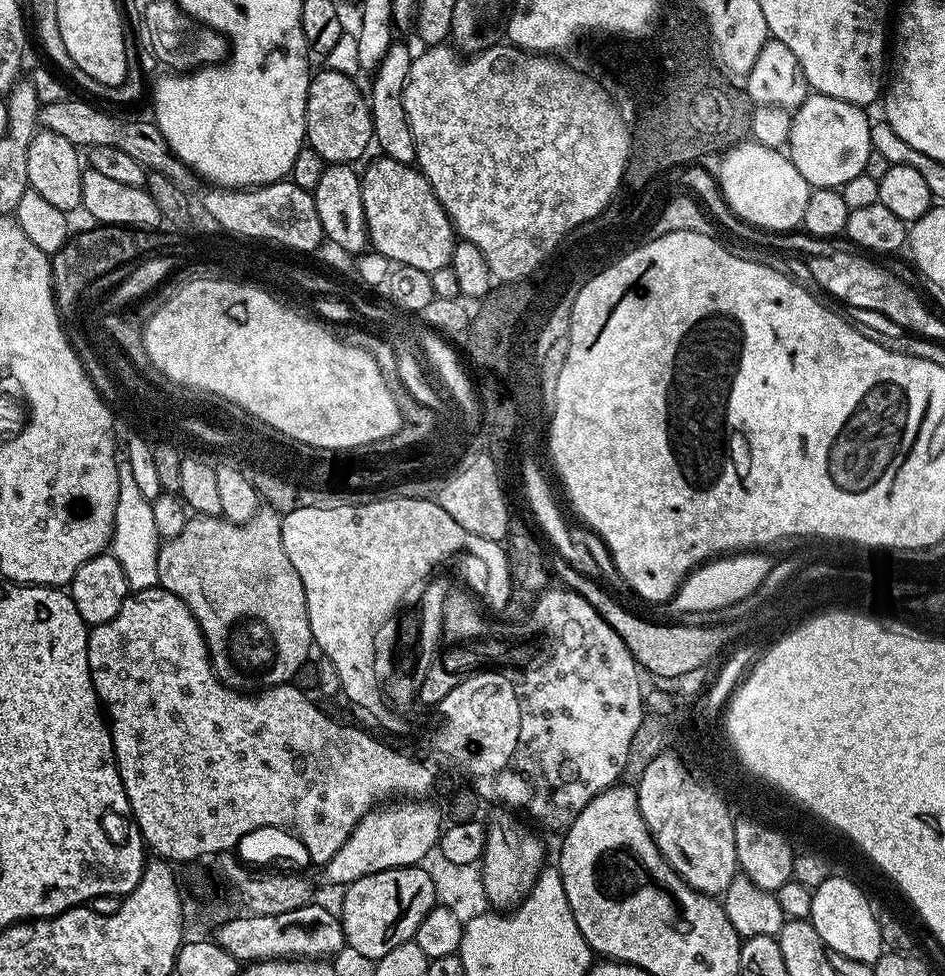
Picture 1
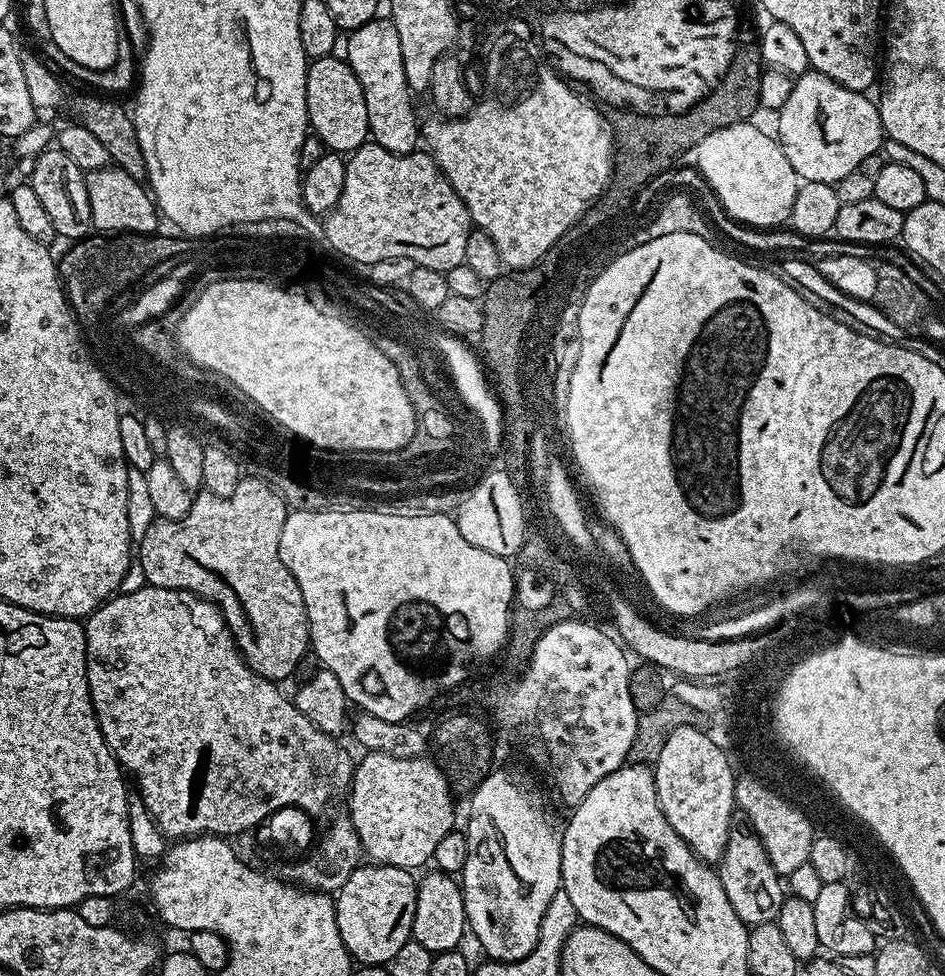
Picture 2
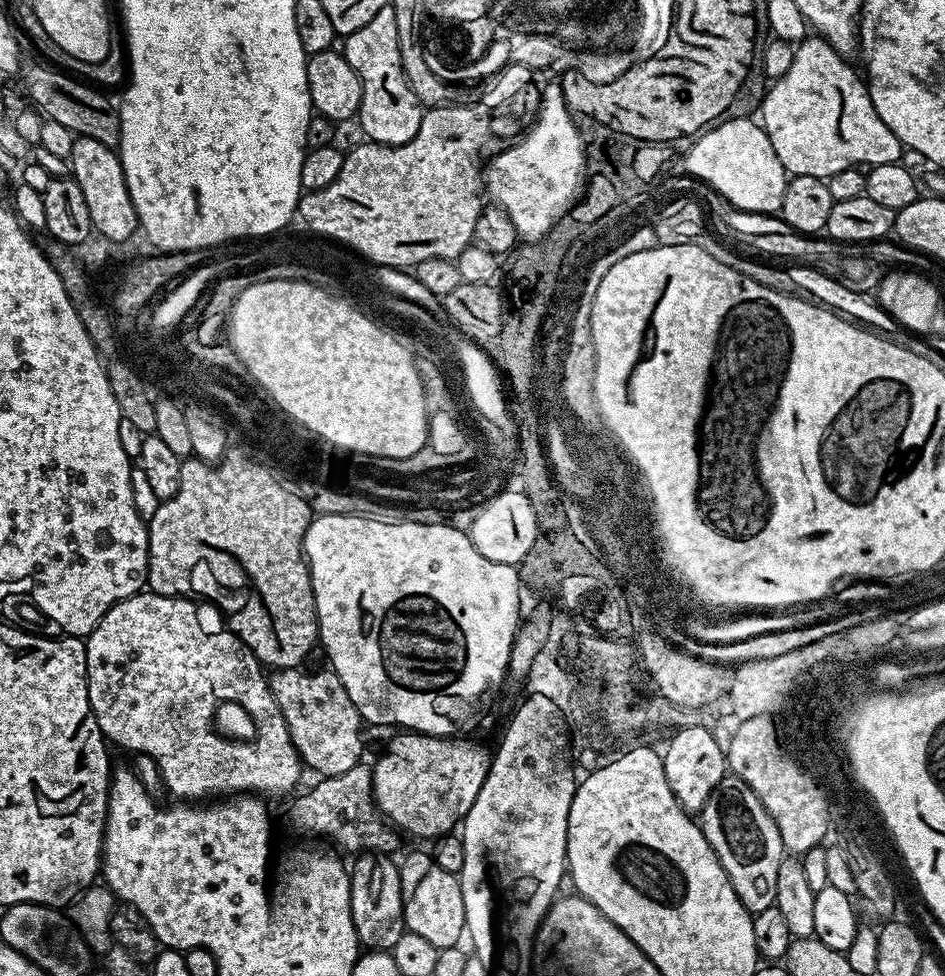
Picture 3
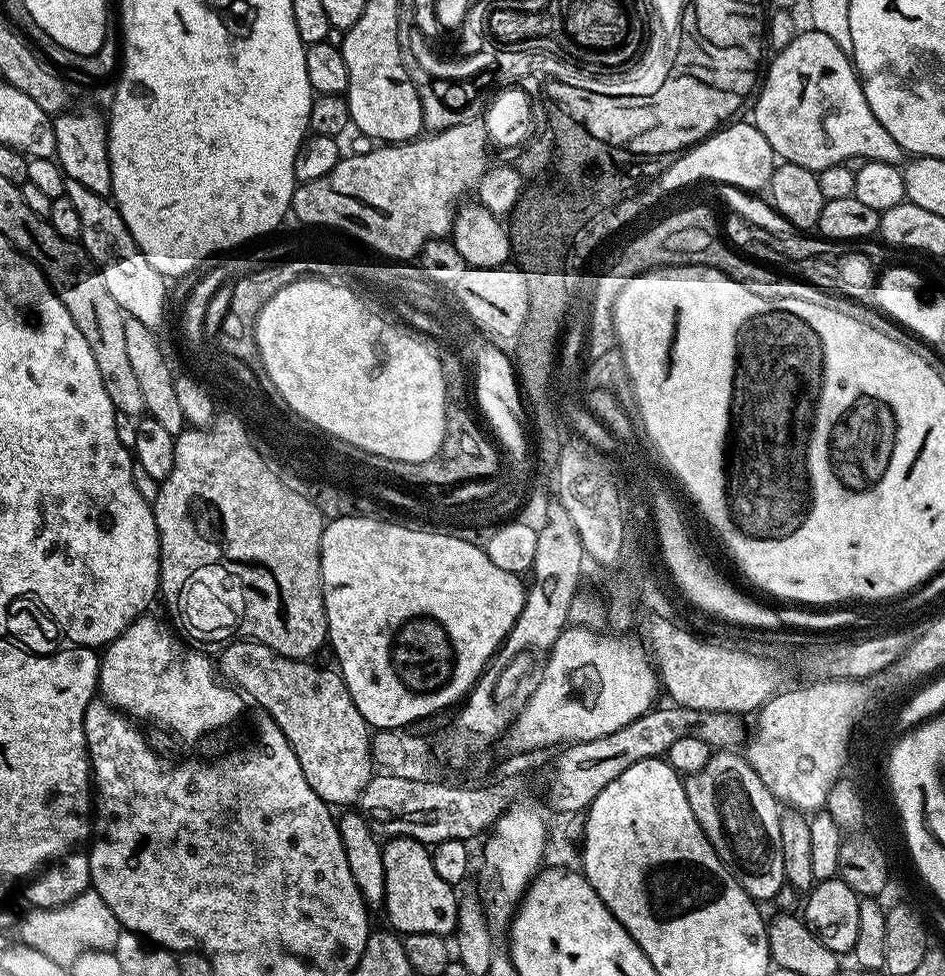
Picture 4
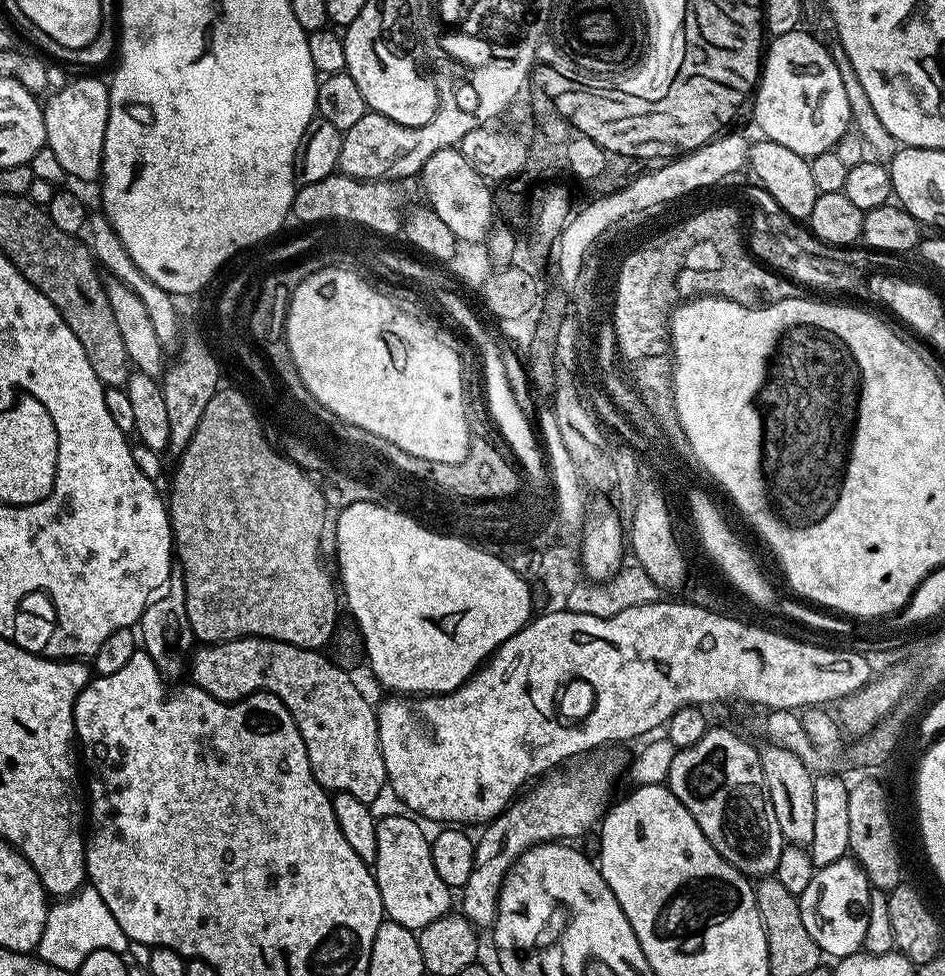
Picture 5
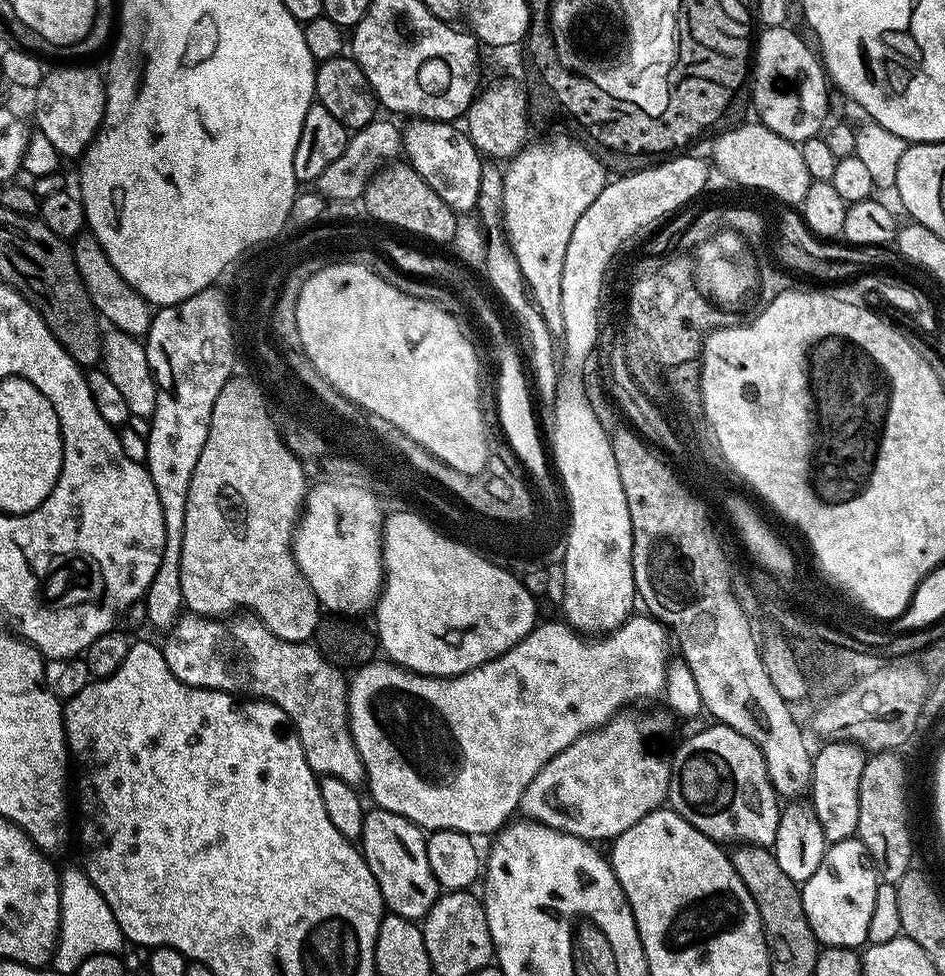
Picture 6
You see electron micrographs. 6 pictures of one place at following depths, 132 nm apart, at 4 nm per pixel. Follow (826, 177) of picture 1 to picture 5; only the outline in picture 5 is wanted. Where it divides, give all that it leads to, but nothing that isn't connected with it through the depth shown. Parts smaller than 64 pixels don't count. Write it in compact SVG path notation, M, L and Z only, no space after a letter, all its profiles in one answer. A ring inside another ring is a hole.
M804 31L782 34L767 45L754 101L756 124L764 131L761 133L786 150L811 158L835 149L839 139L850 131L852 115L846 86L831 51Z

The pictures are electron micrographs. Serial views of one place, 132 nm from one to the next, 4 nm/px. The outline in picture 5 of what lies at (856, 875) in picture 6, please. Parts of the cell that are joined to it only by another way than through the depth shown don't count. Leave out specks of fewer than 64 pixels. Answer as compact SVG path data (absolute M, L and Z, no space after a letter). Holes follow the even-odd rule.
M852 858L830 862L830 866L813 871L810 886L806 886L798 899L802 910L802 926L806 926L810 938L814 938L825 957L852 956L863 949L873 890L866 874Z

